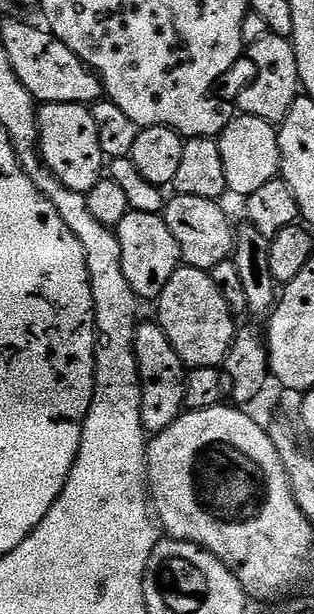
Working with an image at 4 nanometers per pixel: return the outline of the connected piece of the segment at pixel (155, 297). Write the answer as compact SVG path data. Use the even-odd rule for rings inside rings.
M128 214L114 228L116 240L121 246L121 270L128 291L137 301L159 301L166 282L178 271L176 243L163 219L149 218L144 214Z

